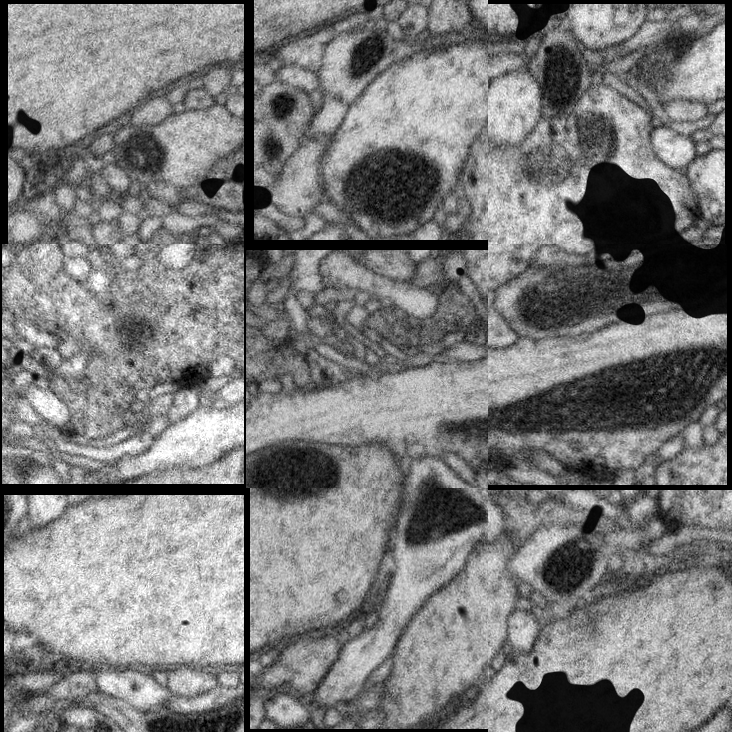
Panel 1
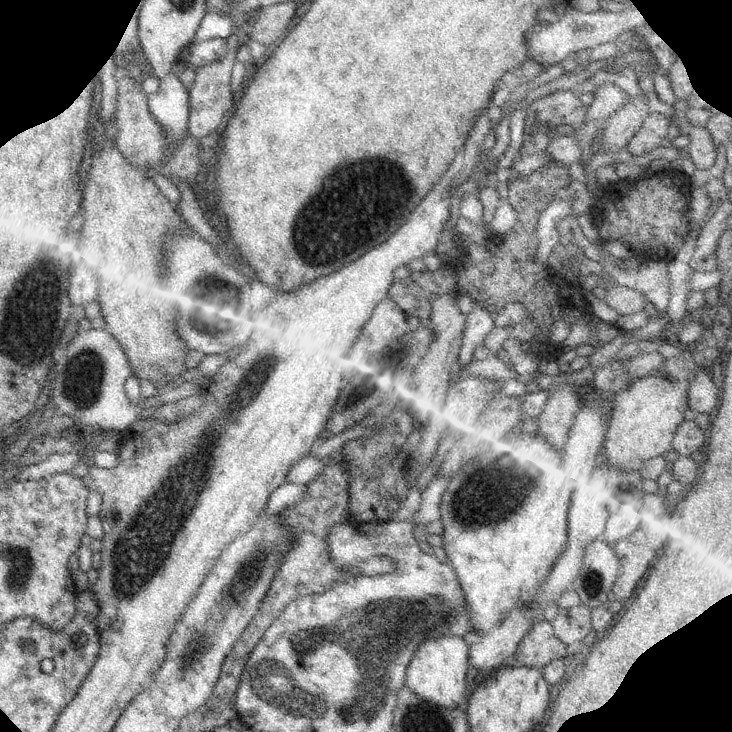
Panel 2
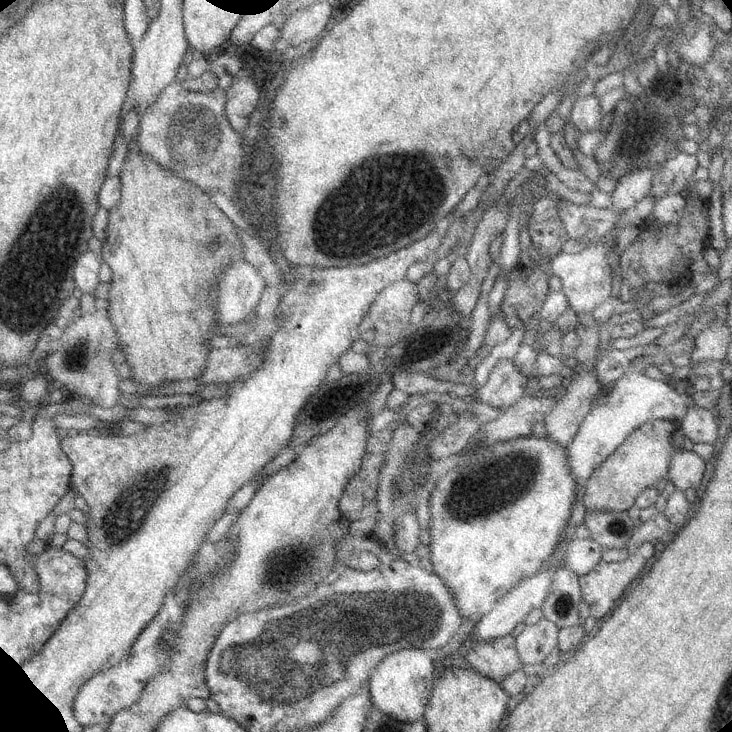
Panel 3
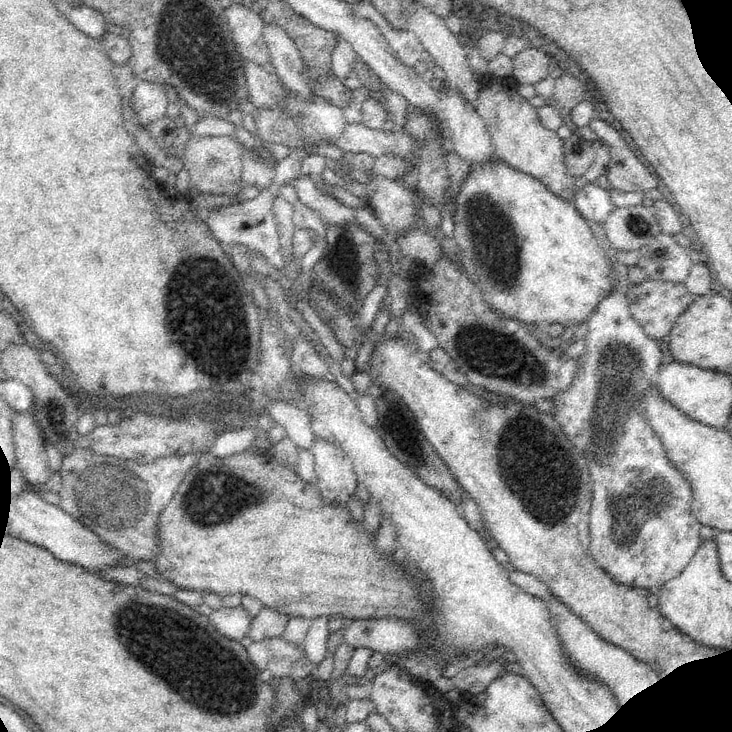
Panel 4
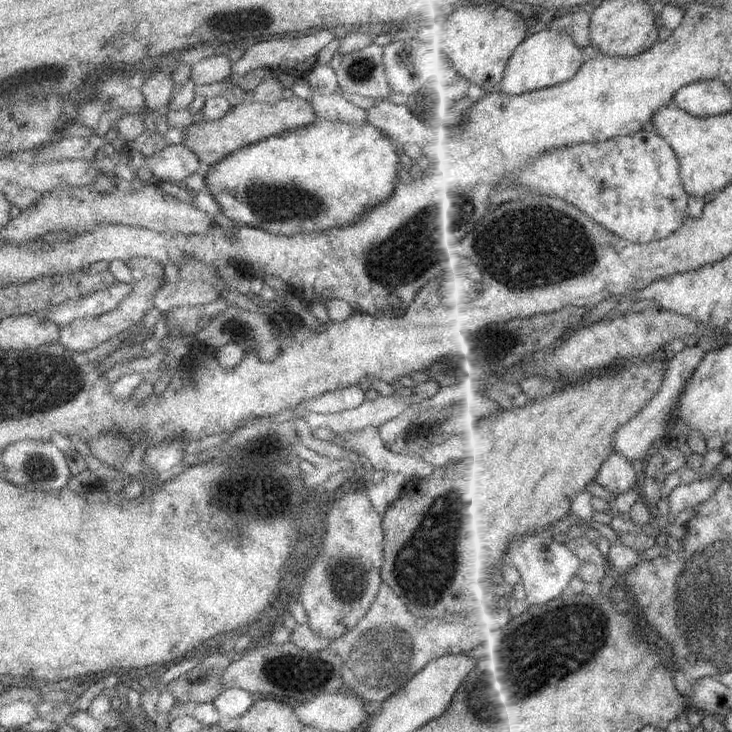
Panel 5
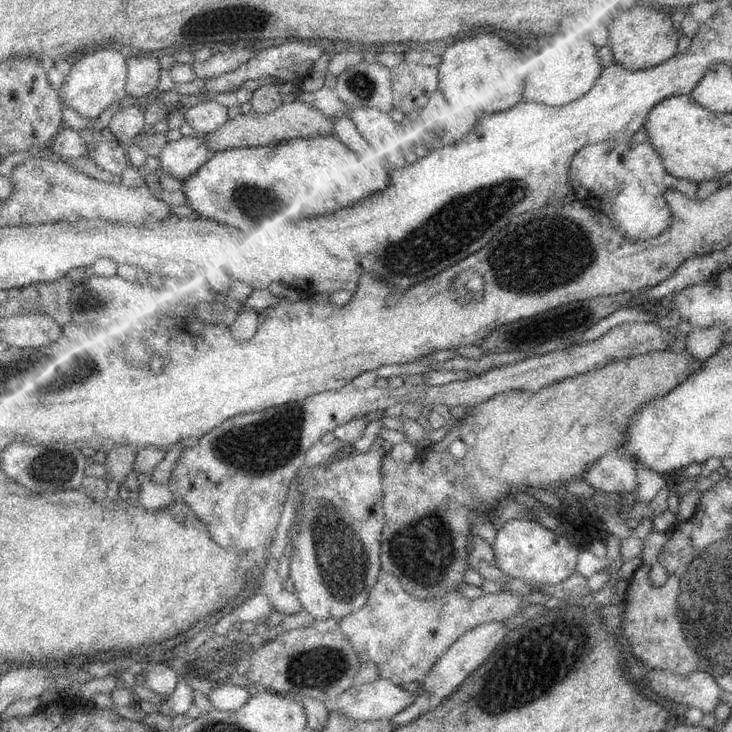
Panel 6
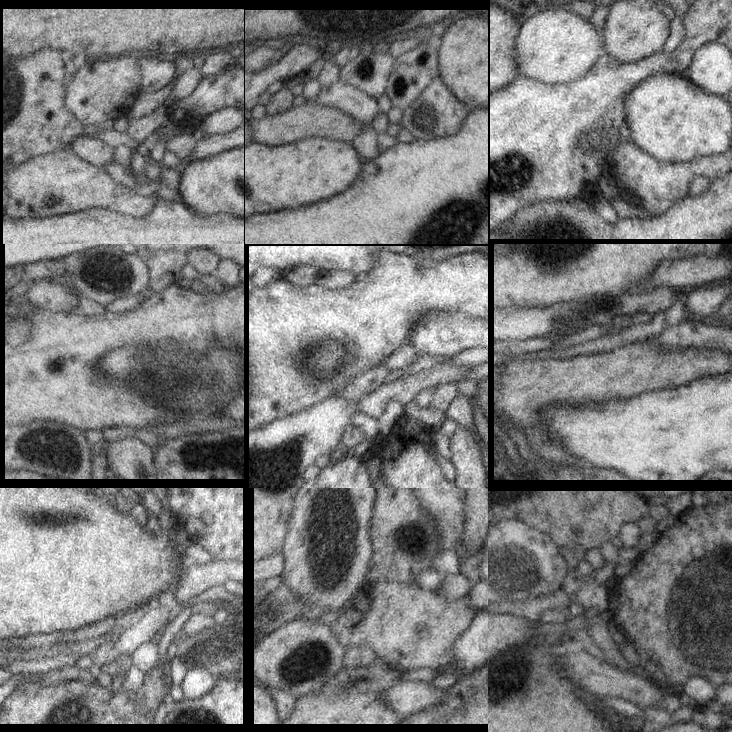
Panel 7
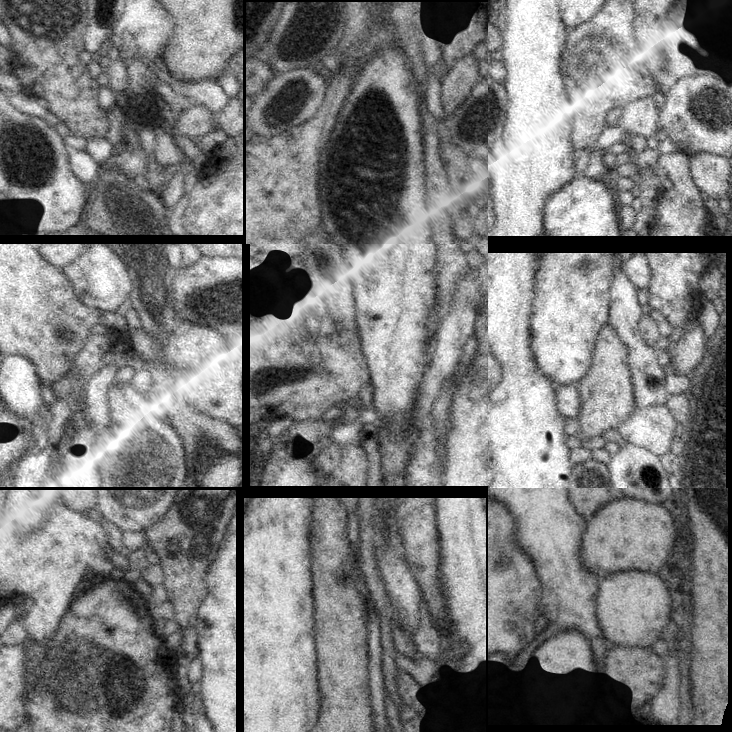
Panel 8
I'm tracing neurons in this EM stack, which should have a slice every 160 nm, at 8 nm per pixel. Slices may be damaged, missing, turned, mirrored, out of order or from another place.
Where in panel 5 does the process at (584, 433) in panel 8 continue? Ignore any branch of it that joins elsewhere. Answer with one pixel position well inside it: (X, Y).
(248, 124)

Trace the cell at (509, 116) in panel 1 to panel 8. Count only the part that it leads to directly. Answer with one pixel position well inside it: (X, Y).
(632, 607)

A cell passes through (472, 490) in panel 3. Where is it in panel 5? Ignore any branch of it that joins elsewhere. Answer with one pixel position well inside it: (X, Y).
(319, 177)

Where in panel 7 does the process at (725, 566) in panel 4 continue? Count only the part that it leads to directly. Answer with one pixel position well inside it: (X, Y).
(713, 68)

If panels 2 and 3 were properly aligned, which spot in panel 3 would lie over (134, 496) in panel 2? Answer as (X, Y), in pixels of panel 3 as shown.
(117, 468)

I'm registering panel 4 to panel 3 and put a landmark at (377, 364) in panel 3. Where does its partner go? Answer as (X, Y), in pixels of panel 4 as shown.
(366, 355)

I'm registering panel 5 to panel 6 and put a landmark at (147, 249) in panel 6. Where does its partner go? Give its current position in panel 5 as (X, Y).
(156, 248)

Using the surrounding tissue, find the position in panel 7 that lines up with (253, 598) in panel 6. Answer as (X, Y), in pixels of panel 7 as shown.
(232, 600)

